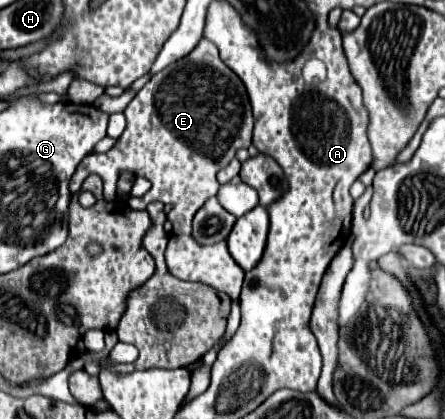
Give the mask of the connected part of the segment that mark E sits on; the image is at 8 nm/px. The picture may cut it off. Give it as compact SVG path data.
M201 39L187 57L151 77L127 105L125 117L127 127L113 149L105 154L89 153L73 173L69 191L77 193L83 179L95 173L105 183L105 201L115 201L115 183L123 171L143 175L153 187L143 197L130 197L127 204L135 210L145 210L155 199L171 205L167 219L173 223L173 231L165 251L169 271L177 279L211 285L237 301L243 269L229 255L226 240L212 246L197 245L191 237L191 219L217 193L217 171L229 165L235 153L245 147L245 139L251 139L253 115L243 81L219 59L217 47Z

